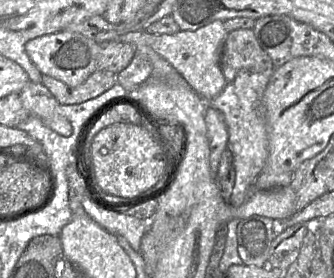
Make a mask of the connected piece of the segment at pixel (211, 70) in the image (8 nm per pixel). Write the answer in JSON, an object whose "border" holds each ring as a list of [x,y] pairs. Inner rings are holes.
{"border":[[[216,20],[194,31],[178,31],[170,35],[145,33],[145,43],[168,61],[206,102],[218,96],[227,82],[220,68],[220,57],[227,36],[223,21]]]}

